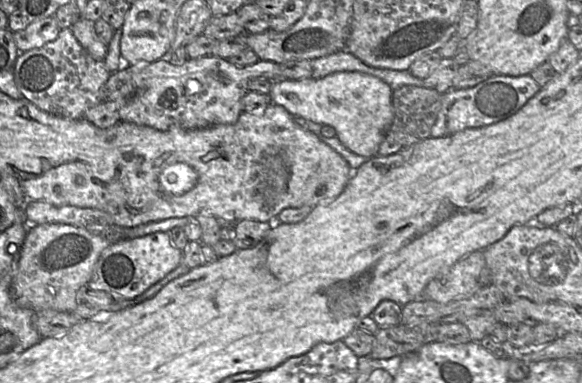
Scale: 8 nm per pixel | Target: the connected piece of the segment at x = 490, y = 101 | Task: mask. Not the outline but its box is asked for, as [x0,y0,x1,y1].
[430,74,540,137]

